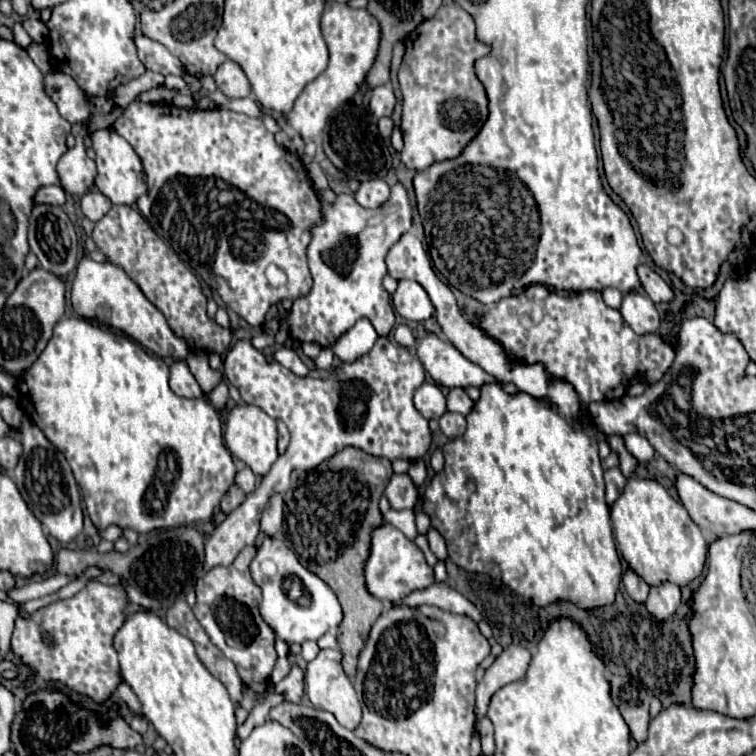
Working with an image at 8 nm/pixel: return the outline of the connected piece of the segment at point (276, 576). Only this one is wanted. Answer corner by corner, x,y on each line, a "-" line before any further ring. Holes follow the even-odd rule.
265,538
263,546
259,548
257,556
251,562
251,576
255,584
263,590
263,600
259,604
263,620
273,628
275,636
285,640
287,644
303,644
305,640
319,640
325,632
337,628
341,624
341,604
335,596
335,592
313,572
309,572
297,556
289,550
289,546
279,538
-
285,576
299,576
303,580
303,586
311,594
309,606
299,606
297,602
289,600
283,592
283,578

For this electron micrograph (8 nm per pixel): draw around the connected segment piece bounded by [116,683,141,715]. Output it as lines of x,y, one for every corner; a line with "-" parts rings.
120,683
116,692
130,710
132,710
136,715
141,714
141,703
126,683

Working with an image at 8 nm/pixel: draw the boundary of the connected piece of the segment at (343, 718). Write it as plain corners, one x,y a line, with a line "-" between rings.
321,650
317,654
317,658
307,664
305,686
307,686
307,696
315,708
331,712
349,730
355,730
359,726
361,704
359,704
359,698
353,690
351,680
345,676
345,672
341,668
341,652
339,650

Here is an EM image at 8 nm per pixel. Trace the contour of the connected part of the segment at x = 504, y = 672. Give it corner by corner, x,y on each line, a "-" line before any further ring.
507,646
501,656
497,656
497,660
487,668
483,680
477,684
475,690
475,722
479,722
489,708
491,696
501,690
503,686
521,680
521,676
525,676
527,666
531,662
531,654
527,648
523,646

